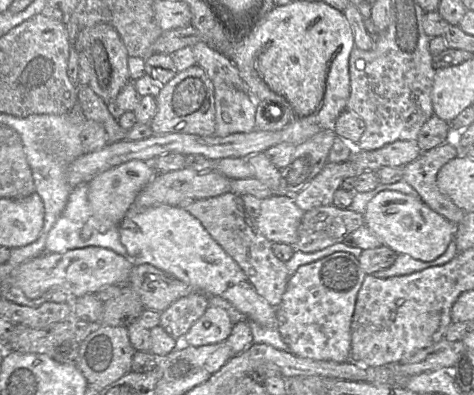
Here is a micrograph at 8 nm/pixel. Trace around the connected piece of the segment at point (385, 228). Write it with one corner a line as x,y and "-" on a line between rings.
392,190
379,192
367,203
364,221
382,245
388,246
397,254
407,254
425,262
440,257
457,232
456,224
433,211
419,197

